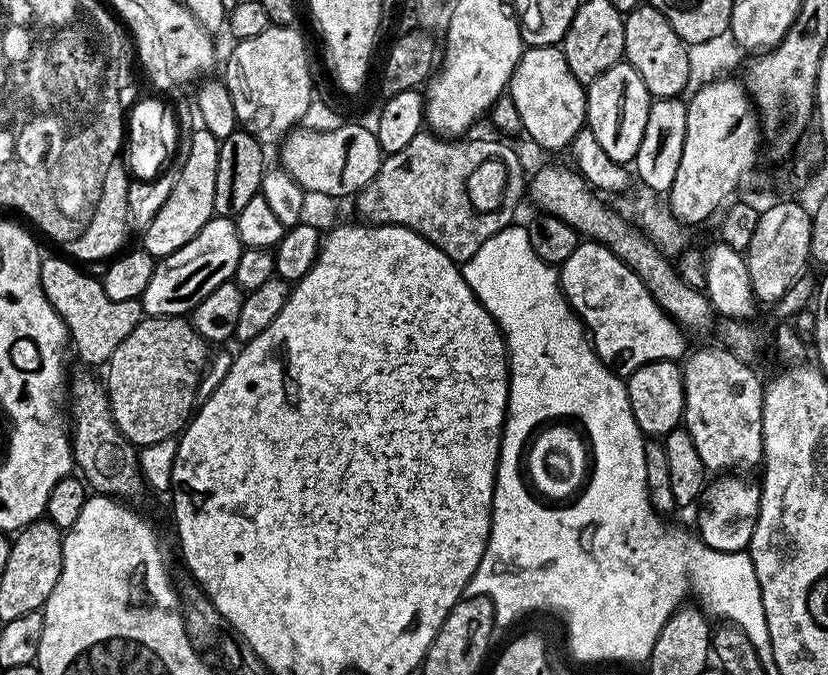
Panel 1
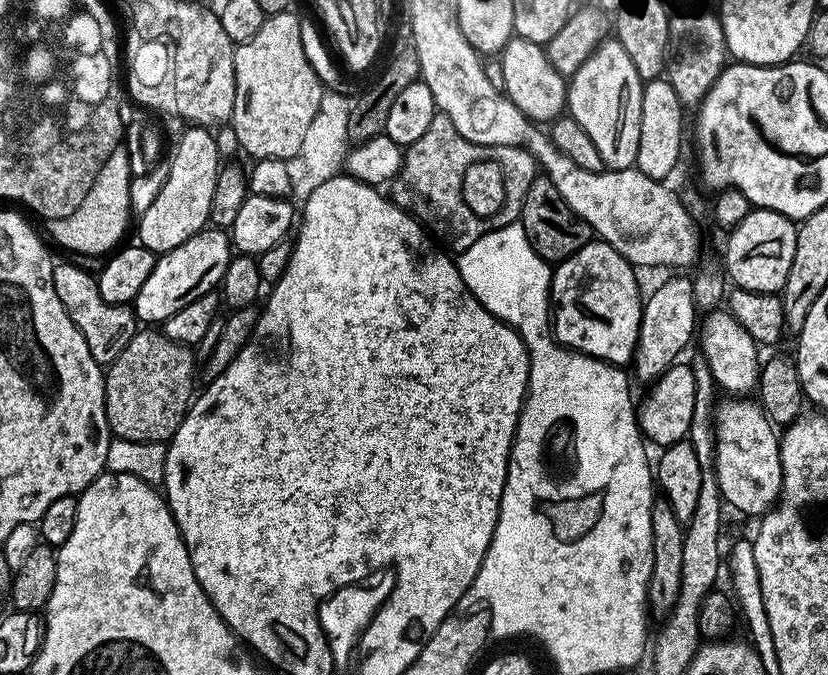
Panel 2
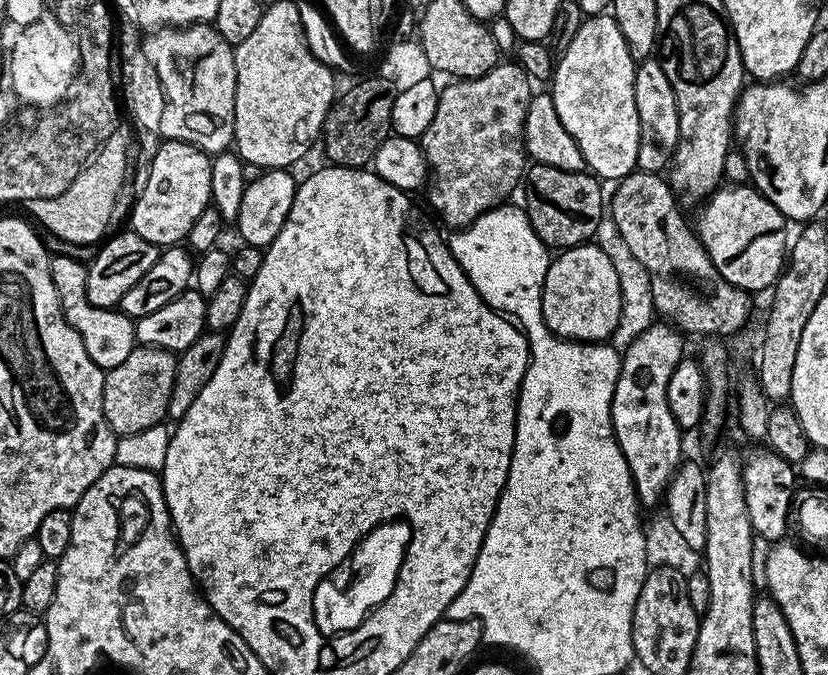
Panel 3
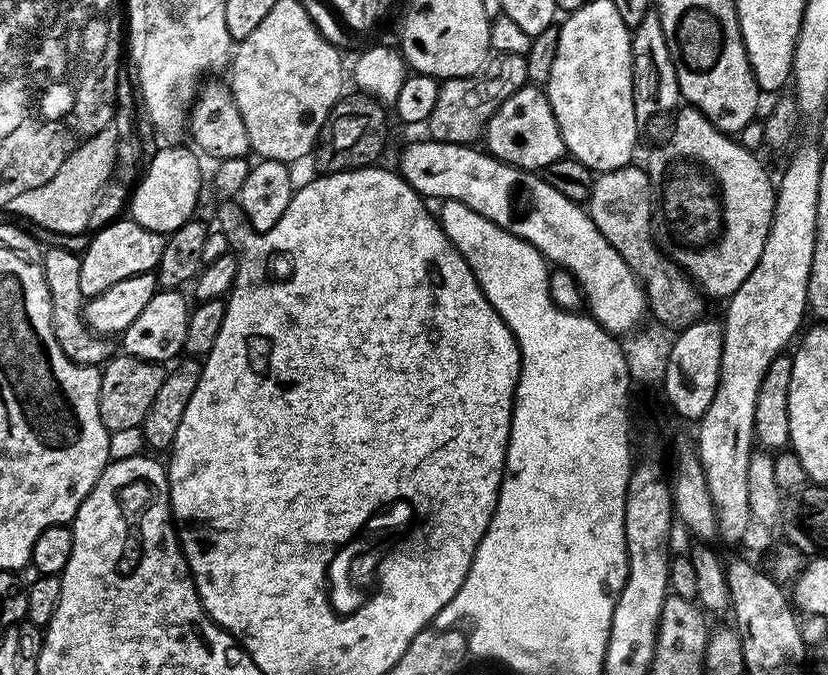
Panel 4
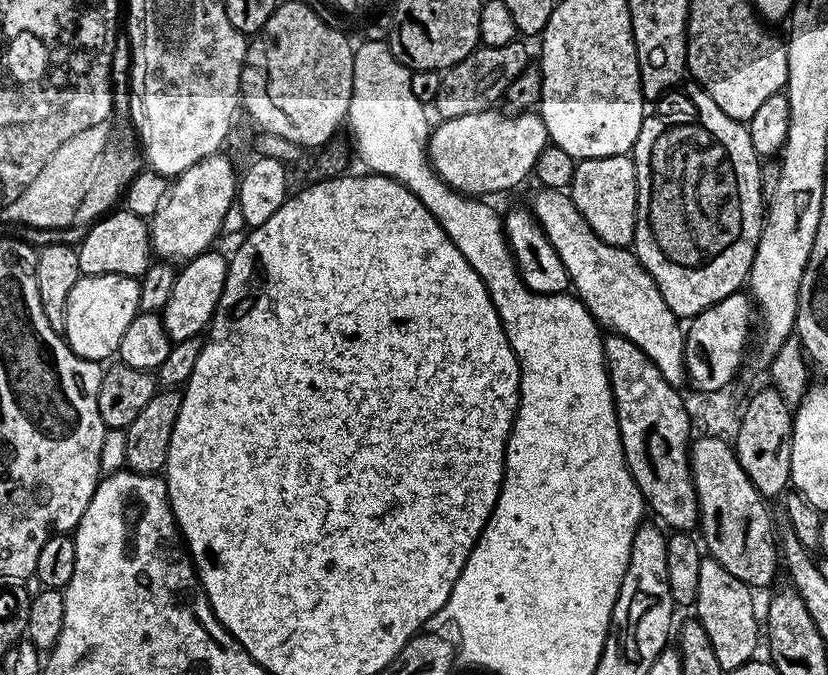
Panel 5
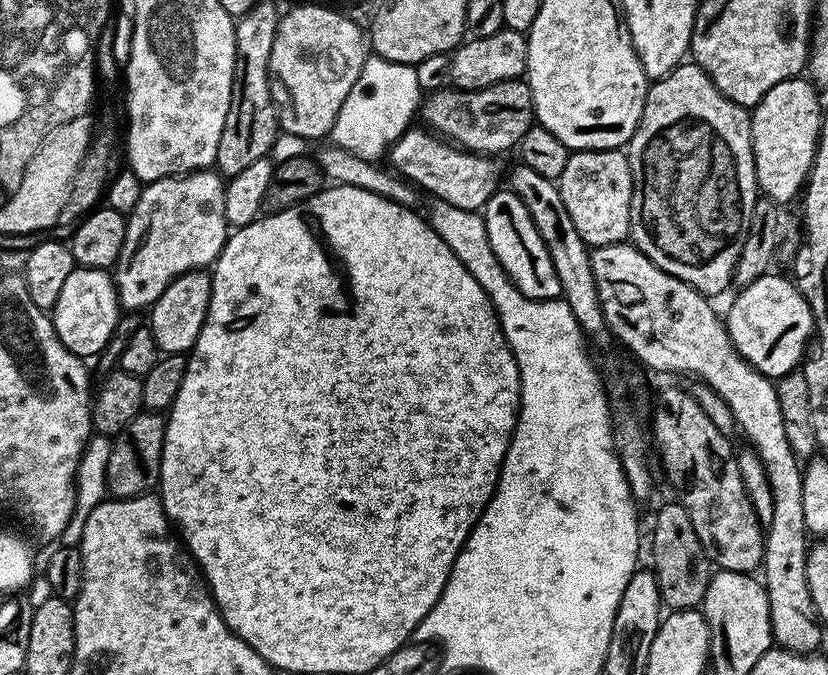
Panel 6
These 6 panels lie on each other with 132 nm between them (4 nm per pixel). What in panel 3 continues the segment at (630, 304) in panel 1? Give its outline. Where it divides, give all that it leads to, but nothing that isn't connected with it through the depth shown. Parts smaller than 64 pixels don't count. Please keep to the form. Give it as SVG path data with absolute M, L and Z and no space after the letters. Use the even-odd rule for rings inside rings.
M595 242L579 244L573 248L563 249L560 256L549 263L544 279L544 288L540 291L542 314L549 330L565 340L577 342L604 342L615 332L619 316L623 313L622 291L619 286L618 273L614 262Z

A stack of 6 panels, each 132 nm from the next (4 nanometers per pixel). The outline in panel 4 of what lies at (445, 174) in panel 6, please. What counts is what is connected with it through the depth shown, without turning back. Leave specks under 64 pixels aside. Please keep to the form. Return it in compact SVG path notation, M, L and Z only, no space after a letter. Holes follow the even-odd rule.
M531 82L525 84L514 94L510 94L510 98L506 98L502 106L498 106L496 113L484 126L482 144L489 156L496 156L504 163L529 170L543 170L546 166L550 166L550 162L558 162L566 156L562 130L554 118L554 110L548 101L547 91Z

